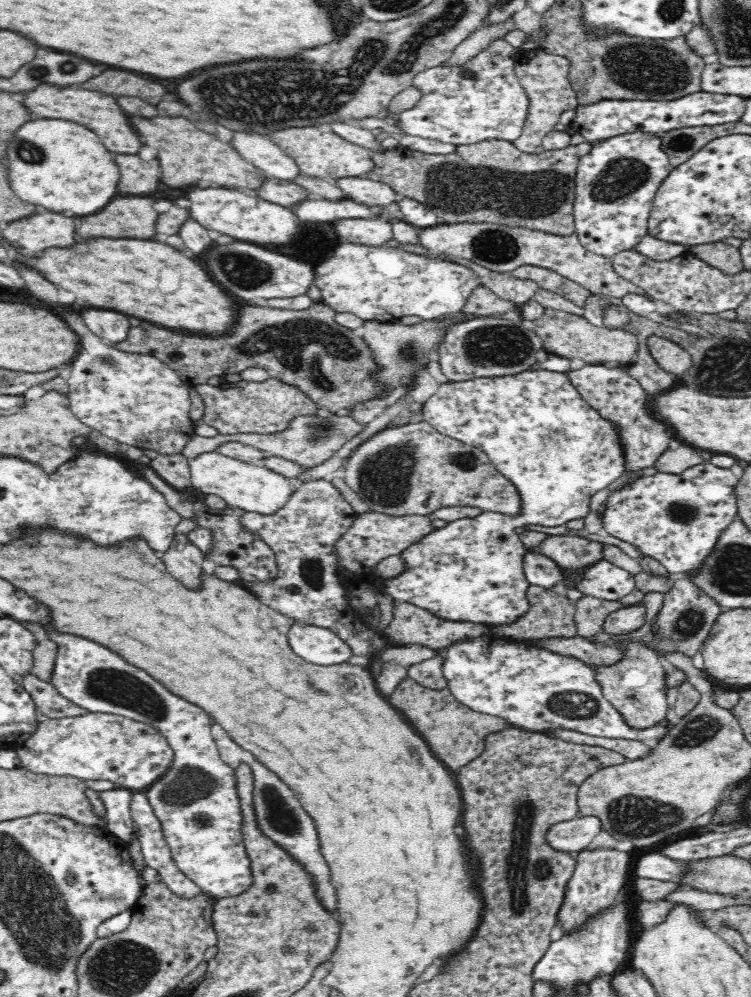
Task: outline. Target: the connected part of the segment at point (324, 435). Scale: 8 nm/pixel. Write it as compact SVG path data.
M351 414L344 418L326 418L323 419L317 415L306 417L299 417L292 422L286 430L274 434L252 434L252 433L236 433L234 435L218 434L212 438L202 437L200 435L192 434L185 444L181 452L187 459L196 458L199 454L216 451L220 445L225 442L241 442L248 446L262 450L266 456L272 455L275 457L285 458L290 462L295 462L303 468L314 468L324 464L328 458L334 454L342 445L356 434L360 434L363 425L356 423L351 418Z

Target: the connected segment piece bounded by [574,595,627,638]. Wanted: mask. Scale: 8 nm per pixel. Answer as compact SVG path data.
M588 595L574 602L574 605L577 636L584 638L601 632L606 618L615 610L627 606L620 600L602 600Z

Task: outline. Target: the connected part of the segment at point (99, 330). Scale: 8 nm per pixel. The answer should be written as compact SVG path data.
M95 307L88 308L90 310L84 310L80 316L96 336L110 345L115 345L125 339L130 330L128 315L112 312L112 310L94 310Z

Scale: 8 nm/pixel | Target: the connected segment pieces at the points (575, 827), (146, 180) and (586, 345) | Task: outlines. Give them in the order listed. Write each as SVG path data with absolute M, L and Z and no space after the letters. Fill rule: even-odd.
M576 816L550 826L546 833L547 844L557 852L582 852L601 831L601 822L594 816Z
M116 154L120 168L118 190L124 194L150 194L158 190L160 168L158 162L144 162L136 154Z
M545 309L544 314L531 323L534 332L542 339L548 353L567 359L581 358L584 363L606 364L616 361L620 366L635 362L638 350L636 335L622 329L609 329L590 324L584 317L561 310Z

